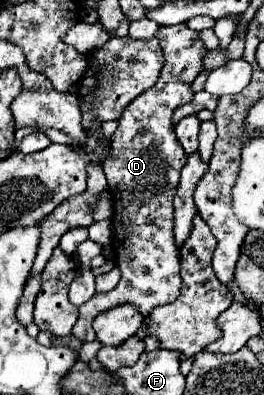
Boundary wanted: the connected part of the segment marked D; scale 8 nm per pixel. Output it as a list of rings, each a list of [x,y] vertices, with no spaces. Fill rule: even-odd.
[[[186,24],[162,26],[162,28],[158,28],[156,38],[160,40],[160,48],[164,52],[164,66],[160,70],[160,78],[150,90],[146,90],[138,98],[134,98],[128,104],[128,108],[122,112],[122,116],[118,120],[118,128],[110,138],[110,148],[112,148],[110,156],[104,164],[104,172],[106,172],[108,186],[110,186],[108,192],[114,202],[114,216],[112,216],[114,242],[112,242],[112,246],[114,246],[114,254],[116,254],[116,266],[120,266],[120,270],[122,270],[122,278],[114,290],[94,294],[88,302],[84,302],[80,306],[80,316],[72,328],[72,334],[82,342],[96,340],[92,320],[98,314],[102,314],[104,310],[110,310],[110,308],[122,306],[122,304],[136,304],[140,314],[144,318],[148,318],[148,314],[156,306],[170,304],[180,294],[182,282],[180,282],[180,258],[176,252],[178,248],[174,244],[174,234],[172,234],[172,226],[174,226],[172,198],[176,194],[180,170],[186,164],[186,154],[184,154],[184,148],[180,146],[180,142],[176,142],[176,134],[172,130],[172,112],[176,110],[176,106],[182,106],[192,100],[192,96],[194,96],[192,82],[204,70],[204,56],[208,50],[200,42],[198,32],[190,30]]]

